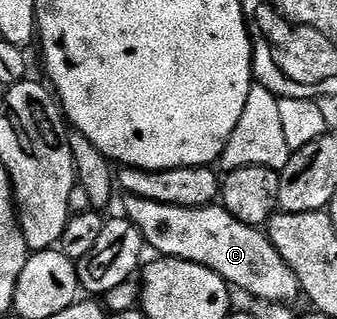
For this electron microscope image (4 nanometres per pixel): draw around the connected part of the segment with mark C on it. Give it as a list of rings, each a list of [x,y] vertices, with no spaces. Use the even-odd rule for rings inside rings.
[[[128,196],[126,200],[125,216],[127,220],[135,224],[137,231],[141,231],[146,248],[156,249],[159,257],[172,257],[189,263],[197,263],[201,267],[209,267],[209,271],[221,275],[221,279],[226,281],[228,286],[236,290],[239,288],[241,292],[248,293],[249,296],[256,297],[259,301],[291,303],[296,298],[300,298],[299,280],[293,274],[292,269],[287,266],[285,259],[281,259],[281,255],[275,250],[271,240],[267,238],[266,232],[262,228],[246,225],[233,219],[233,215],[229,215],[229,211],[223,208],[222,204],[216,203],[203,205],[200,209],[189,209],[133,196]]]

